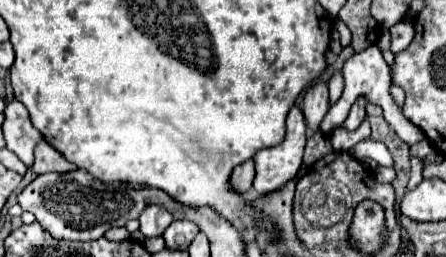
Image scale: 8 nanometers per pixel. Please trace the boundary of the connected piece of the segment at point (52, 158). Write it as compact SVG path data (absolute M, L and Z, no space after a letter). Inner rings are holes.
M41 141L41 143L35 147L33 171L35 171L37 175L47 173L47 171L65 173L65 171L73 171L73 169L75 169L75 165L69 163L55 147L51 147L47 141Z

